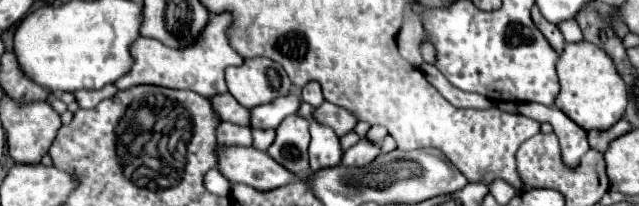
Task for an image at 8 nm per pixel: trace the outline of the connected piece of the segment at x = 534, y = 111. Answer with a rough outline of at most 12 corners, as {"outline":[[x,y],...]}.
{"outline":[[520,103],[518,113],[550,123],[564,165],[575,168],[588,133],[554,105]]}

